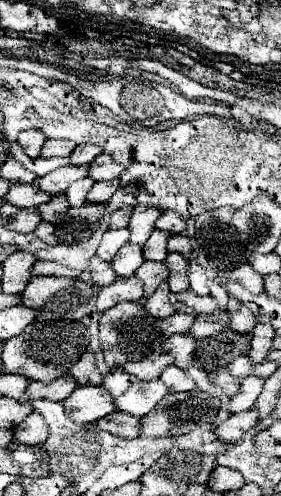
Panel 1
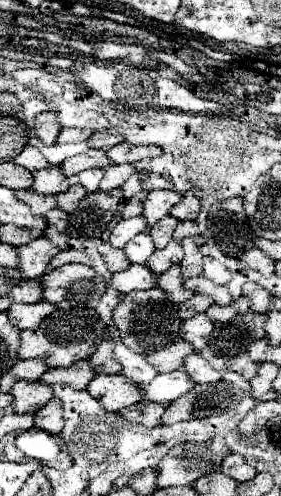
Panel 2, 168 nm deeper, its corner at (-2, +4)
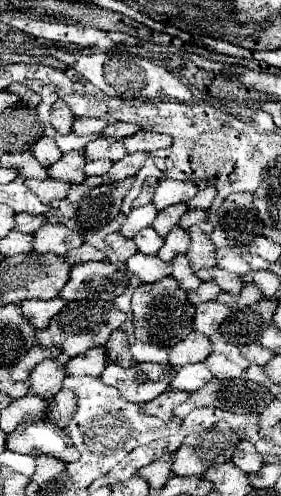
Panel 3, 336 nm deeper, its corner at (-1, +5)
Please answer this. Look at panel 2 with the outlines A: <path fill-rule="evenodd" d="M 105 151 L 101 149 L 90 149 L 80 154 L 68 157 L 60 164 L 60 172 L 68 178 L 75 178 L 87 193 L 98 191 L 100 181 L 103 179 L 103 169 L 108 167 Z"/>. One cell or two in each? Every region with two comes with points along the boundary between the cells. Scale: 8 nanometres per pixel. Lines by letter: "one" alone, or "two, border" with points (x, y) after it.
A: two, border (102, 169), (88, 168), (79, 172), (75, 177)

